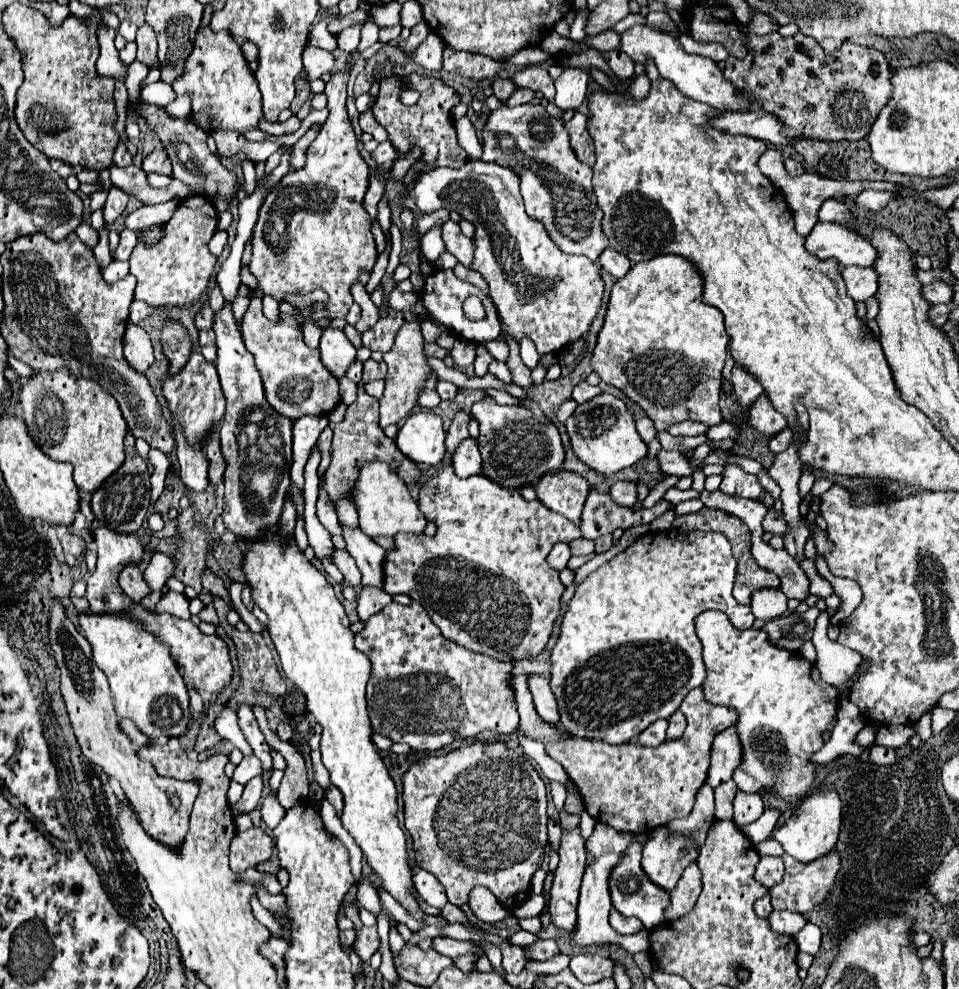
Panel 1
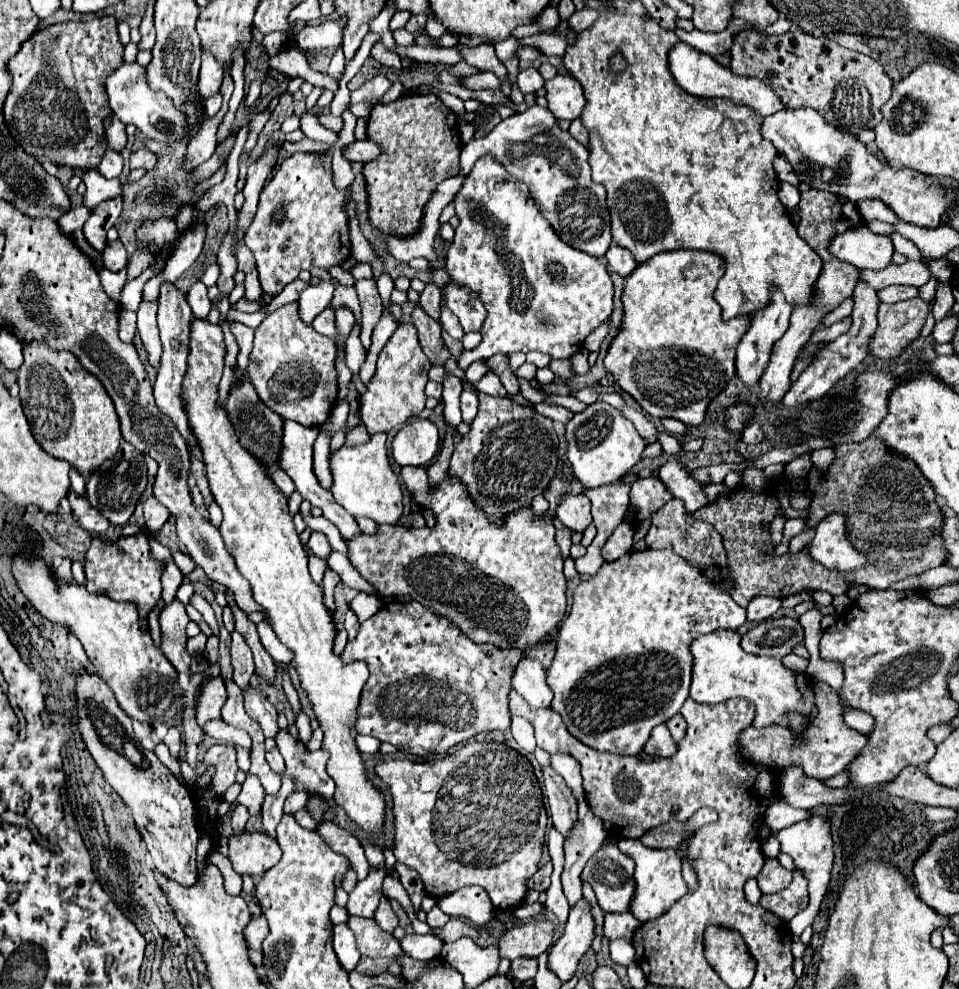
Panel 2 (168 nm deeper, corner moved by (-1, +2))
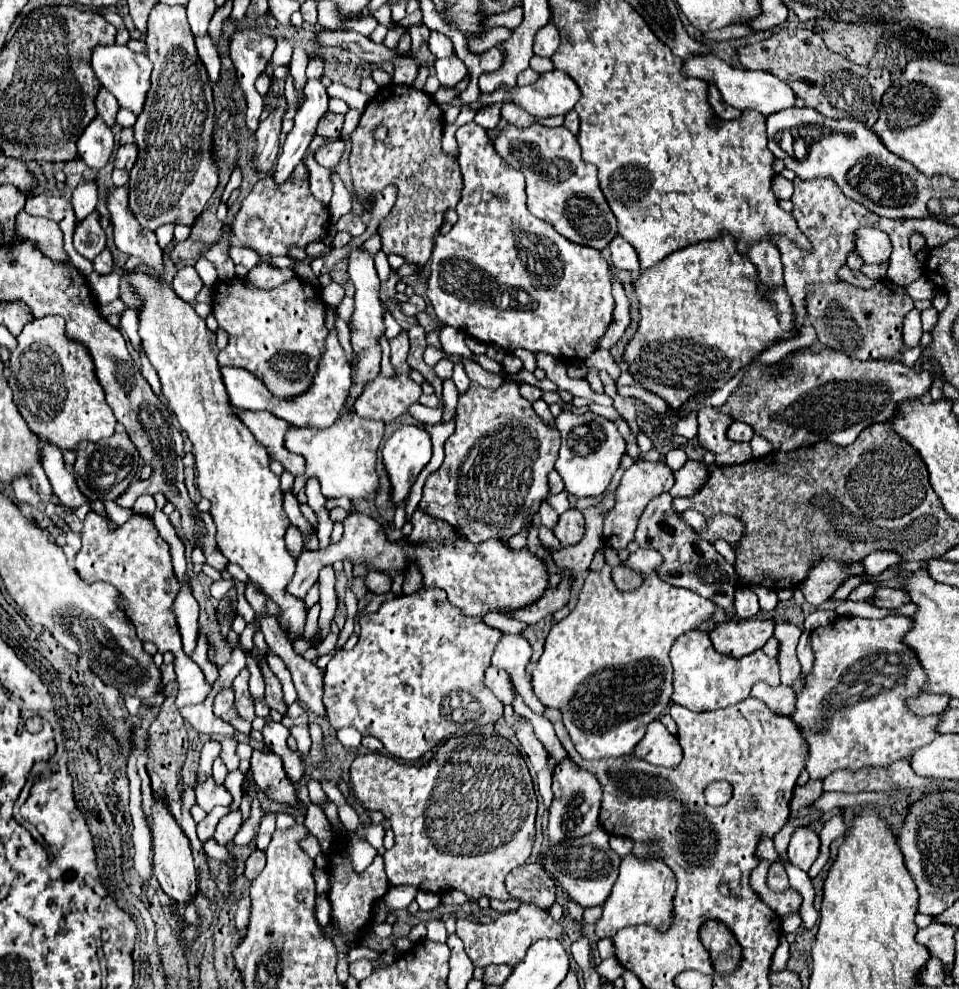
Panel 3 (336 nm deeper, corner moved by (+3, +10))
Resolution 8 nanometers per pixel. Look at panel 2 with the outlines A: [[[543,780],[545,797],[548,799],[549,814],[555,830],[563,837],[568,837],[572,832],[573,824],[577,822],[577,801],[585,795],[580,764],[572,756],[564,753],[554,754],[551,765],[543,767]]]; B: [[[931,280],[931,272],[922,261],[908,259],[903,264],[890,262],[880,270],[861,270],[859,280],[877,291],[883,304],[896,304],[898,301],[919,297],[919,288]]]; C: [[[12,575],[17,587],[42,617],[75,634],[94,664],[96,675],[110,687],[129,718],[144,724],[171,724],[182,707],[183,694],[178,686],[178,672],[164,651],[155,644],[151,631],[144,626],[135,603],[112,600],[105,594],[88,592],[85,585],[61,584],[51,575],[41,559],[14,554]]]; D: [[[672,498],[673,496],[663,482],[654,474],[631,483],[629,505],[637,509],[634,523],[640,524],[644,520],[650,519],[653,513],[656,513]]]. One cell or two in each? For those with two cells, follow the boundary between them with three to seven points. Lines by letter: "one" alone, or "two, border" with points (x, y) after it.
A: two, border (550, 765), (565, 783), (577, 800)
B: two, border (918, 289), (909, 284), (892, 284), (877, 291)
C: one
D: one

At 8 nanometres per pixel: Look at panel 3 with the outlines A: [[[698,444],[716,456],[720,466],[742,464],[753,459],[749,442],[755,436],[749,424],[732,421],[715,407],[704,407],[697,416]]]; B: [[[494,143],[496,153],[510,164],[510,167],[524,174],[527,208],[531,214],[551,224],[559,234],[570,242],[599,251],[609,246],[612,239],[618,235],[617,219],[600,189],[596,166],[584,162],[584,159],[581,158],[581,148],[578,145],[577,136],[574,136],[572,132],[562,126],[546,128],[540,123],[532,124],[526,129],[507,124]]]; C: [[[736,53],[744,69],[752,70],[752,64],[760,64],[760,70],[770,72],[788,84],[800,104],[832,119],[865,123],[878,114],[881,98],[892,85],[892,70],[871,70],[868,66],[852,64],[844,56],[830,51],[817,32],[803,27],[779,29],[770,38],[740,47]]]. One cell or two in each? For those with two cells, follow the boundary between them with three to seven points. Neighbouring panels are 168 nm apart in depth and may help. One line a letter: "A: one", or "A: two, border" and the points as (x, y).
A: two, border (732, 421), (727, 426), (726, 436), (737, 442), (748, 443)
B: one
C: one

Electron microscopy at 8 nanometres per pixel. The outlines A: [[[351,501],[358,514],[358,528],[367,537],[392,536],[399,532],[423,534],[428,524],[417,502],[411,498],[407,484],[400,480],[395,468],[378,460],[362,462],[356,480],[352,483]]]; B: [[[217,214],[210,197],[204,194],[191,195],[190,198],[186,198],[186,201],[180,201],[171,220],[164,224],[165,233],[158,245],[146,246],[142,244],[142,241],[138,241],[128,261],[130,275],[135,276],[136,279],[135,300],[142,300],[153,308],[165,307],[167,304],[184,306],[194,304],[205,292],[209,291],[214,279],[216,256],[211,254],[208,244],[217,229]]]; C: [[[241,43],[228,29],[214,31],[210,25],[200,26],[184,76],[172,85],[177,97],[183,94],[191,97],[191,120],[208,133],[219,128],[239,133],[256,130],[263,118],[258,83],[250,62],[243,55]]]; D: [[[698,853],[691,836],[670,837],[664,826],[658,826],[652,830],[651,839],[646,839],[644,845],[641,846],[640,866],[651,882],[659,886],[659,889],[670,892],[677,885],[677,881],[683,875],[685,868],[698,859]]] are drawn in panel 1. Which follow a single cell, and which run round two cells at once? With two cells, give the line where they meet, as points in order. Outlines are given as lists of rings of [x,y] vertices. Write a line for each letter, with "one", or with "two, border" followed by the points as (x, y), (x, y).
A: one
B: one
C: one
D: one

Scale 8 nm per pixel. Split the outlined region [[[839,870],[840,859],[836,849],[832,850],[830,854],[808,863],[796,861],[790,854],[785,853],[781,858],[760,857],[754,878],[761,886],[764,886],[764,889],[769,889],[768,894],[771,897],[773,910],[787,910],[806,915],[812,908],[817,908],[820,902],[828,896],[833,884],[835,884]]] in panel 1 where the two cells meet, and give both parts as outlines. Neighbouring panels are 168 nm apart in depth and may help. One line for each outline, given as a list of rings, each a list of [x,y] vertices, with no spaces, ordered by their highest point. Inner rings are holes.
[[[836,849],[830,854],[808,863],[796,861],[790,854],[782,856],[785,874],[783,880],[778,886],[769,889],[771,897],[771,906],[773,910],[787,910],[788,912],[797,912],[802,915],[809,913],[812,908],[818,907],[821,901],[828,896],[829,891],[835,884],[837,872],[840,870],[840,859]]]
[[[763,856],[756,865],[754,878],[764,889],[778,886],[784,878],[785,867],[782,857]]]

